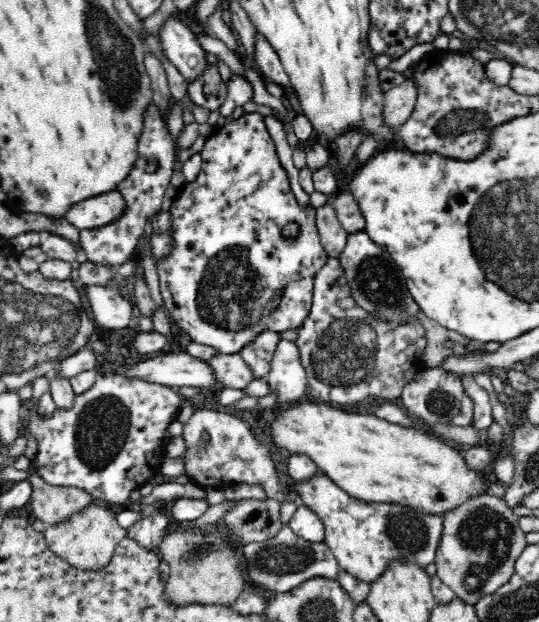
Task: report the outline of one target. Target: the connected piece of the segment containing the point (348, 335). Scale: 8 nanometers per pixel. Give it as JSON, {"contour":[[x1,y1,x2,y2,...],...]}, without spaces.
{"contour":[[329,257,326,265,316,272,311,310,298,328,298,337,294,342,298,346,307,377,308,399,318,404,360,405,376,400,396,403,404,386,414,381,422,369,427,368,424,363,426,331,420,320,416,318,415,322,405,324,384,322,358,306,337,257]]}

